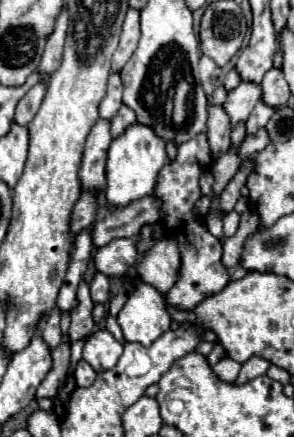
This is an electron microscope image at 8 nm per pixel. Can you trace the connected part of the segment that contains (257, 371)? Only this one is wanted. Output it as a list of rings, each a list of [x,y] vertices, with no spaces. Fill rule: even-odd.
[[[253,355],[249,361],[243,363],[243,367],[241,367],[239,377],[237,377],[235,383],[247,383],[247,381],[259,377],[259,375],[265,375],[267,369],[269,369],[269,365],[271,365],[271,363],[269,363],[267,359],[259,357],[259,355]]]

